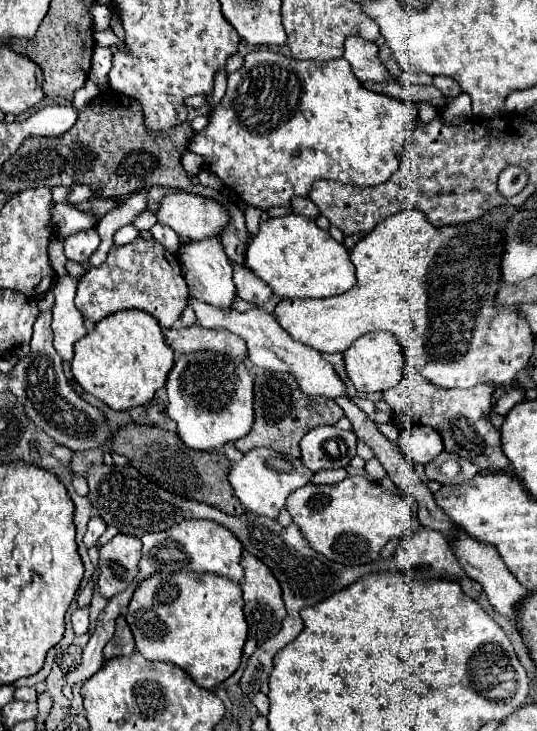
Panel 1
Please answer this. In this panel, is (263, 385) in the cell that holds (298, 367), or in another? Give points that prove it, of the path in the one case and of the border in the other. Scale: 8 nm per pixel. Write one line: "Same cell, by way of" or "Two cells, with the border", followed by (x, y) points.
Two cells, with the border (258, 370), (270, 372), (283, 372), (291, 374), (298, 381), (298, 384), (300, 385), (302, 392), (314, 396), (327, 396), (331, 399), (334, 399)

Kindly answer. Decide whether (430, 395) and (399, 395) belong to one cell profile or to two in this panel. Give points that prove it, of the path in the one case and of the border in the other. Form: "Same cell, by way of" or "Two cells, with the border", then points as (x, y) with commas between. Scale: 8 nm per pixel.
Same cell, by way of (414, 390)

